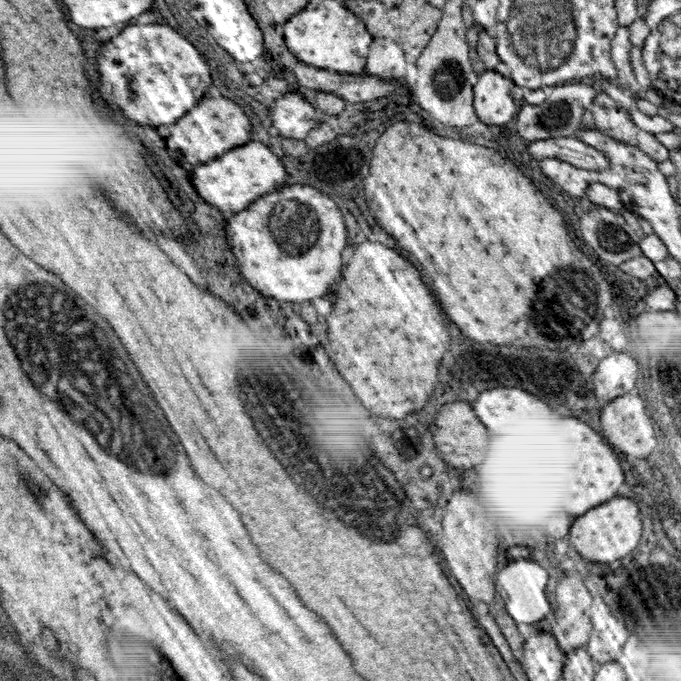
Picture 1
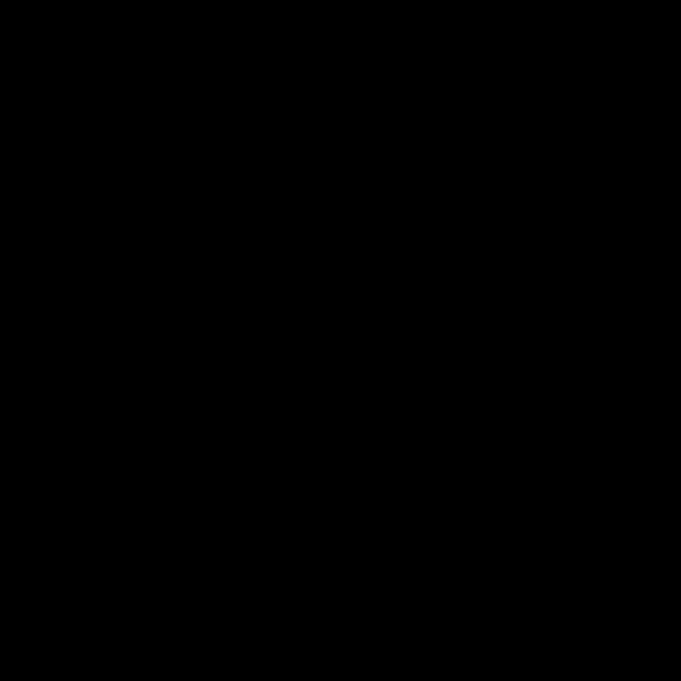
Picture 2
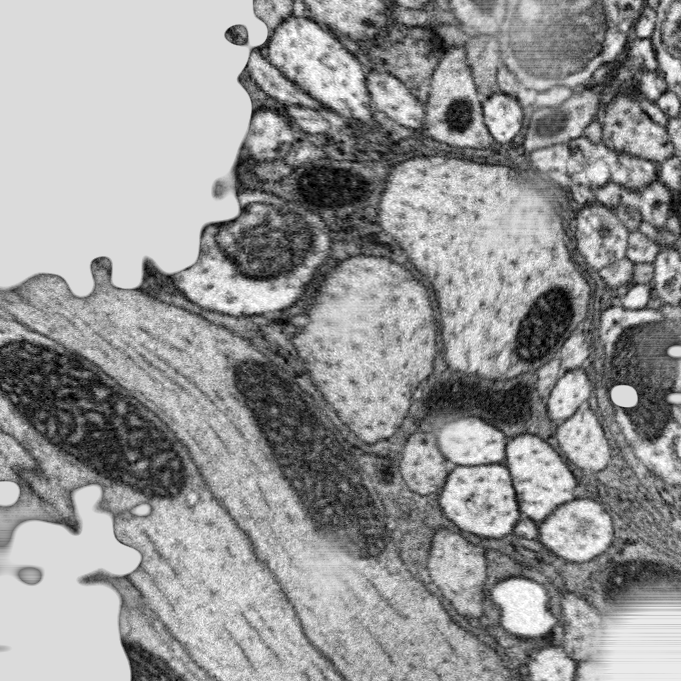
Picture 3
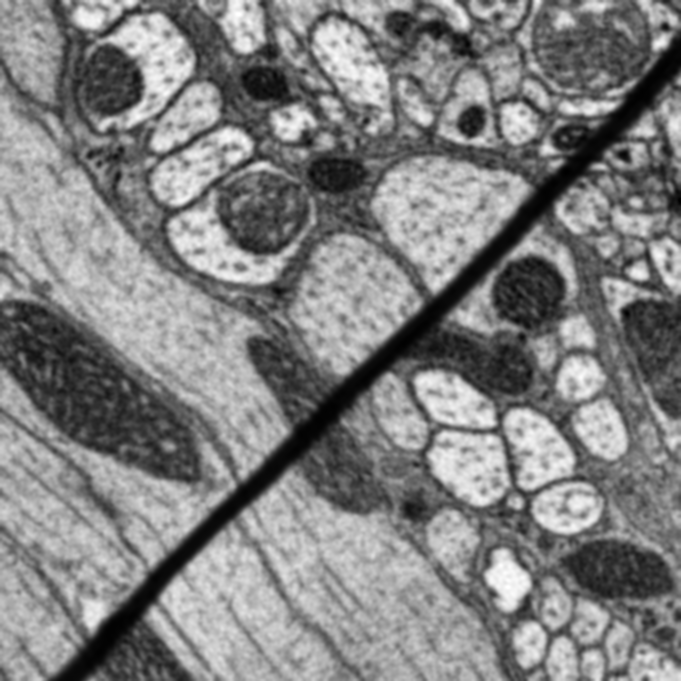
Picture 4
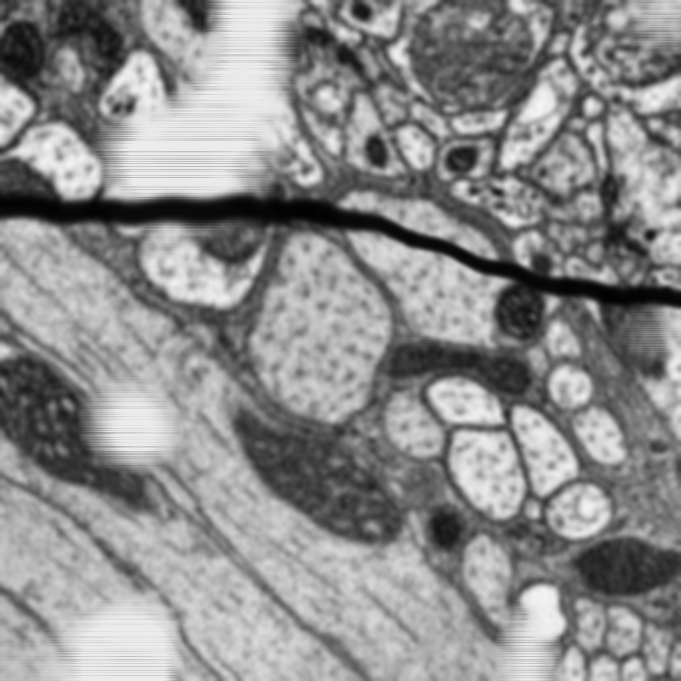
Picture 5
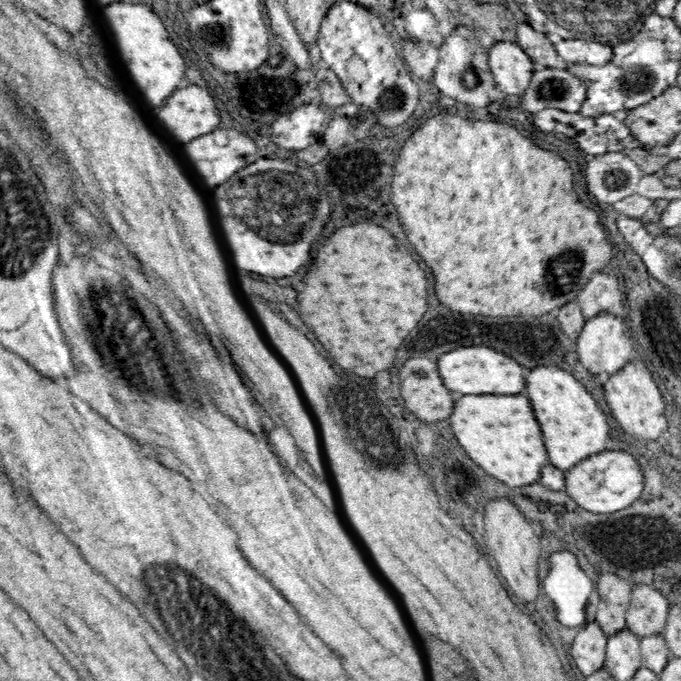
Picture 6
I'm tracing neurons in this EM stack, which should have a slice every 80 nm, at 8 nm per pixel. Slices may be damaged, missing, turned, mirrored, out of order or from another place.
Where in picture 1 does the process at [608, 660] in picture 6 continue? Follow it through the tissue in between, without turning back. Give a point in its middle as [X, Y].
[579, 674]

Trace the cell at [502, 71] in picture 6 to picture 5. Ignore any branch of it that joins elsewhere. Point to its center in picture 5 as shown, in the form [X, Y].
[418, 147]

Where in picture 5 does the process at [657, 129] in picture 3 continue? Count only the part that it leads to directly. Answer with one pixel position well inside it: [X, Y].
[566, 166]

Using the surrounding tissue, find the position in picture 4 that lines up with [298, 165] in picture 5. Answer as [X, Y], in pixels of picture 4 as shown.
[379, 132]

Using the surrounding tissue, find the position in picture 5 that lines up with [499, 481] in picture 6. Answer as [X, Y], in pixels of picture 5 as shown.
[482, 522]

